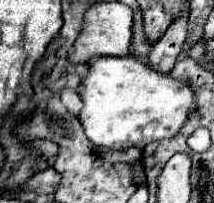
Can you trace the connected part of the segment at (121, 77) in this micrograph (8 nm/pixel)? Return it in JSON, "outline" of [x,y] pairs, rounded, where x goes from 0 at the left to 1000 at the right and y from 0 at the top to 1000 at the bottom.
{"outline":[[[626,271],[439,291],[411,320],[421,320],[421,350],[393,379],[393,448],[383,448],[393,527],[374,547],[374,596],[402,645],[402,675],[458,724],[505,724],[505,734],[654,724],[673,734],[710,695],[794,685],[860,626],[888,547],[916,537],[916,458],[869,389],[813,389],[804,360],[729,350],[720,330],[682,310],[654,310]]]}

